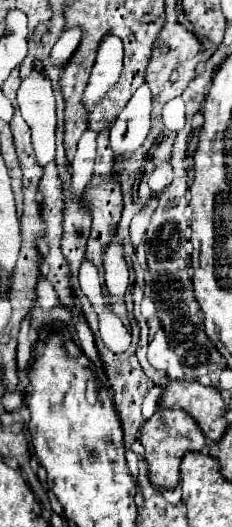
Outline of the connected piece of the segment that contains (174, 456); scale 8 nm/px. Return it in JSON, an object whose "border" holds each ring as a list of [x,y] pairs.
{"border":[[[157,409],[153,417],[143,425],[139,441],[145,449],[143,459],[147,461],[149,481],[159,491],[175,489],[179,485],[179,463],[183,455],[189,451],[201,451],[205,447],[205,435],[183,409]]]}

